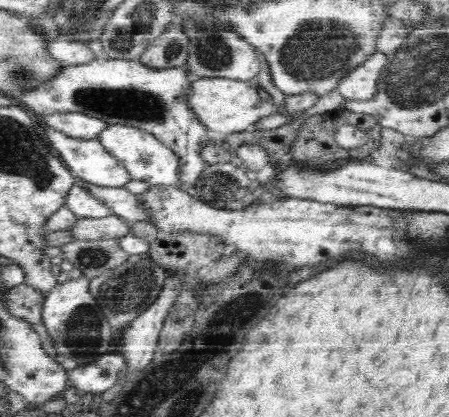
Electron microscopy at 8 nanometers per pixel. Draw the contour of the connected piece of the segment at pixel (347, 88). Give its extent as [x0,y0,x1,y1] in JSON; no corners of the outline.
[340,52,391,102]

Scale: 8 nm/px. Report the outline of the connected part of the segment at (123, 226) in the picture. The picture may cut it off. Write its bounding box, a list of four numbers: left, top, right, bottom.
[68,213,135,240]

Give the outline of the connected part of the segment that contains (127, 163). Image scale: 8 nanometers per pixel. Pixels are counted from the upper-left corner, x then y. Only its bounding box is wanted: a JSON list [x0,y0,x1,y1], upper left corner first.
[94,123,178,187]

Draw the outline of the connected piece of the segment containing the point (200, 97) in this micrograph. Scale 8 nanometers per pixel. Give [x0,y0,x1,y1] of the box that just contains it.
[190,78,275,134]

